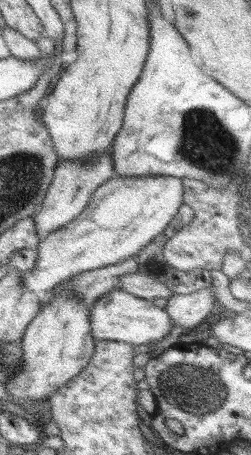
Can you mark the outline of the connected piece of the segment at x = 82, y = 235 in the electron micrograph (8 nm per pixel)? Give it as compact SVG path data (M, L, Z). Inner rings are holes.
M113 175L93 193L85 210L67 225L44 235L37 244L37 262L33 270L21 272L21 283L25 291L42 294L53 290L59 283L76 276L79 272L88 272L99 267L107 267L119 261L125 261L141 251L155 236L167 229L167 224L177 216L184 206L183 181L167 175L145 175L145 177L119 177Z

